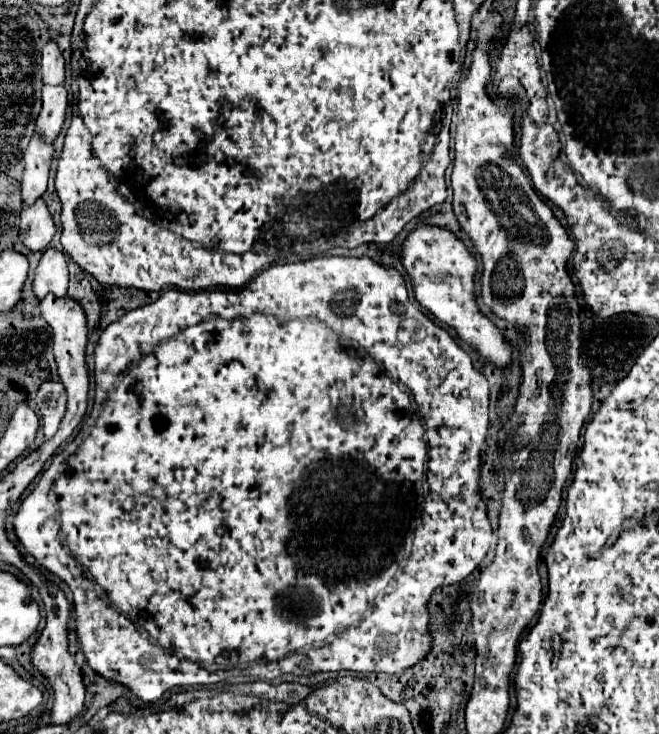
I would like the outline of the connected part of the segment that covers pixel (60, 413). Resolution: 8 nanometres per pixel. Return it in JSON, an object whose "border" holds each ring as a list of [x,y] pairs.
{"border":[[[48,381],[38,389],[36,395],[38,409],[42,413],[42,423],[44,423],[44,435],[50,439],[56,431],[58,425],[66,413],[66,389],[60,381]]]}

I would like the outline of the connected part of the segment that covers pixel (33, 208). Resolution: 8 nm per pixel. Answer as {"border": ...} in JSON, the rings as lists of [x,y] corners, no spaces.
{"border":[[[40,197],[32,205],[22,207],[20,215],[20,241],[32,251],[44,251],[56,233],[54,219]]]}

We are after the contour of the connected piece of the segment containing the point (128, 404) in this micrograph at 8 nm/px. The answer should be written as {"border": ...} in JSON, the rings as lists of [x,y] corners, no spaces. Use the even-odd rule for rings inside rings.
{"border":[[[312,257],[300,263],[274,265],[258,273],[258,277],[246,283],[240,291],[206,289],[188,293],[168,289],[158,301],[138,307],[126,313],[122,321],[108,325],[94,349],[94,363],[96,397],[100,399],[96,399],[90,417],[82,425],[74,443],[70,443],[72,451],[58,459],[60,463],[50,463],[34,491],[22,501],[14,517],[14,529],[28,553],[72,589],[76,635],[90,669],[106,679],[130,687],[146,703],[160,699],[162,693],[172,687],[218,683],[234,675],[250,675],[250,669],[292,669],[294,675],[339,672],[342,669],[396,675],[418,663],[430,651],[432,639],[428,637],[426,627],[426,603],[432,591],[440,585],[462,582],[478,565],[485,561],[487,567],[494,559],[497,541],[493,540],[486,505],[480,503],[478,495],[480,447],[490,423],[488,381],[474,369],[470,355],[462,351],[442,327],[434,325],[410,303],[406,283],[396,269],[386,269],[368,257]],[[406,317],[422,323],[426,329],[424,339],[410,341],[406,345],[398,341],[398,329]],[[378,623],[384,625],[382,637],[378,637]],[[254,659],[260,661],[254,665],[236,665]],[[200,663],[216,663],[218,669],[226,667],[226,671],[208,671]]]}

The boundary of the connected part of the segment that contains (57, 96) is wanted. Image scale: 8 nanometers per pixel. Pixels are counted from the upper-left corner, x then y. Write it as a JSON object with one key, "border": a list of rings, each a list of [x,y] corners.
{"border":[[[44,85],[42,87],[42,111],[36,119],[36,133],[44,137],[46,143],[52,143],[66,119],[66,89],[64,85]]]}

